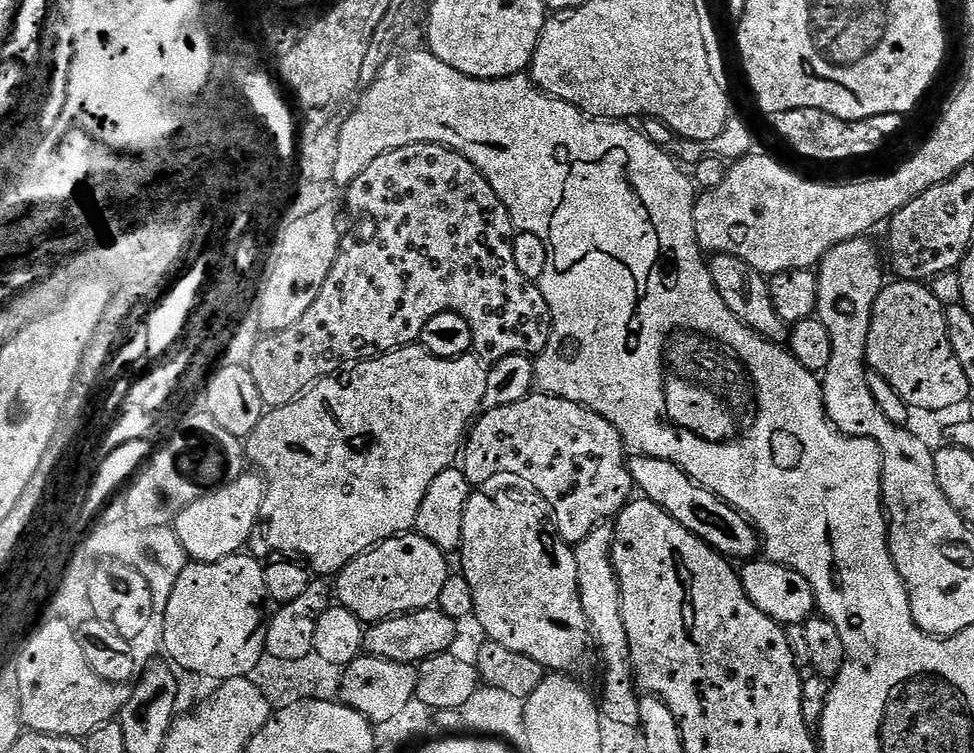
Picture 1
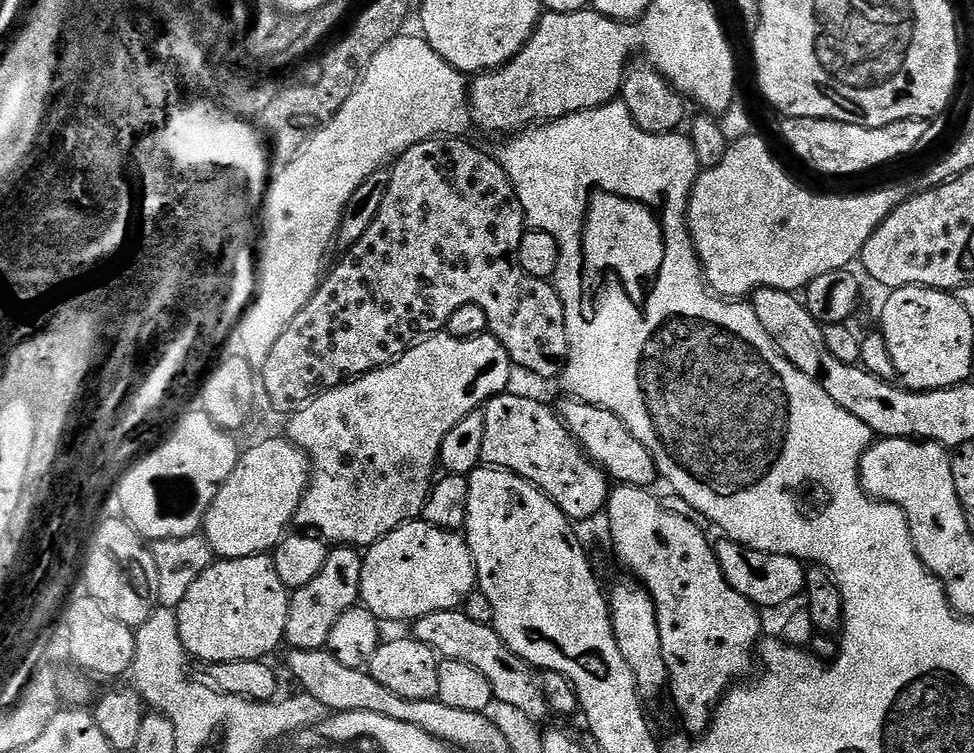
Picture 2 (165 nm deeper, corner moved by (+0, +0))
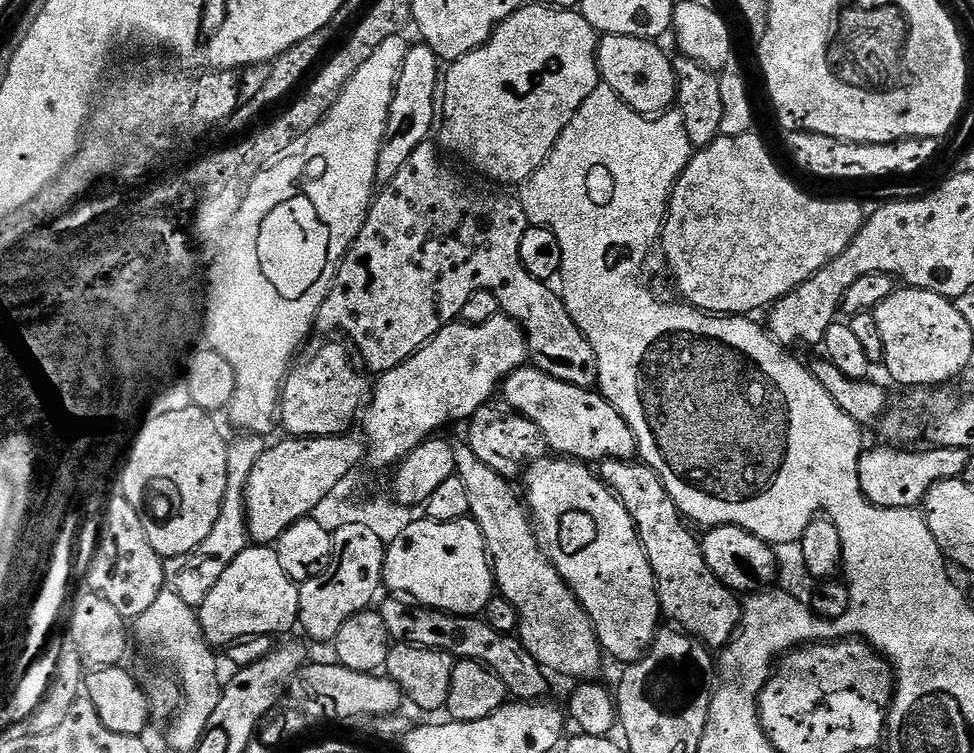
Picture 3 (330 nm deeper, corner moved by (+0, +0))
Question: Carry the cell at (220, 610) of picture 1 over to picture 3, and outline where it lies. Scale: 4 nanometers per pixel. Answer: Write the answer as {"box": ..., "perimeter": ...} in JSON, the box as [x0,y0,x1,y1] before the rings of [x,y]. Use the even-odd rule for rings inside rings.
{"box":[198,546,300,646],"perimeter":[[[249,546],[244,549],[230,566],[226,566],[226,574],[214,582],[214,590],[206,594],[206,602],[198,609],[204,637],[212,646],[231,646],[238,640],[249,636],[279,637],[279,632],[288,632],[297,627],[300,618],[300,589],[295,580],[291,580],[282,570],[282,562],[278,562],[278,554],[272,546]]]}

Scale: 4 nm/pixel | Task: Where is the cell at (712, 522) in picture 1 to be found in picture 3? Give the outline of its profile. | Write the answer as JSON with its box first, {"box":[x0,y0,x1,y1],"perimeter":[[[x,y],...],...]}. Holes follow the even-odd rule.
{"box":[502,366,637,462],"perimeter":[[[525,366],[504,379],[502,400],[509,408],[530,418],[530,422],[542,430],[549,449],[561,457],[581,462],[599,462],[632,460],[637,455],[634,430],[630,430],[626,418],[622,418],[622,414],[618,414],[618,410],[614,410],[612,403],[599,391],[579,388],[542,370]]]}

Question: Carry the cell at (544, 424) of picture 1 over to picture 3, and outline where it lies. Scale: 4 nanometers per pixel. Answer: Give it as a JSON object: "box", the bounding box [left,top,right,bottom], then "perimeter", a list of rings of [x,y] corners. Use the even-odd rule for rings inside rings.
{"box":[467,402,550,477],"perimeter":[[[503,402],[483,404],[470,417],[468,426],[467,447],[472,448],[474,454],[478,454],[478,458],[482,458],[482,462],[486,462],[486,466],[490,466],[503,476],[519,477],[529,466],[549,455],[550,449],[542,430],[538,430],[538,426],[534,426],[534,422],[530,422],[530,418],[509,408]]]}

